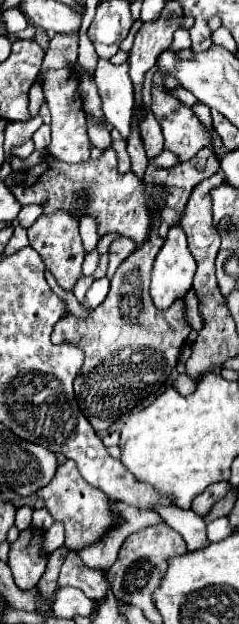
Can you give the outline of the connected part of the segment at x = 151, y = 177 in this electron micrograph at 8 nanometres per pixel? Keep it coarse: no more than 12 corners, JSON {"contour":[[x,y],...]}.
{"contour":[[203,148],[167,170],[149,164],[143,182],[167,190],[183,216],[193,188],[215,172],[219,158]]}

